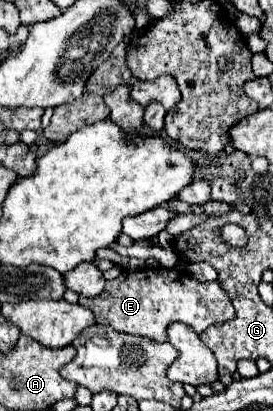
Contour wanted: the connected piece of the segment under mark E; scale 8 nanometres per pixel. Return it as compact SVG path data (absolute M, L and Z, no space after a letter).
M144 268L134 272L122 270L116 280L106 282L100 296L80 298L78 302L94 312L98 324L112 326L118 332L146 336L156 342L168 342L166 328L172 322L184 322L200 334L214 324L234 318L234 306L218 280L198 282L178 268Z

